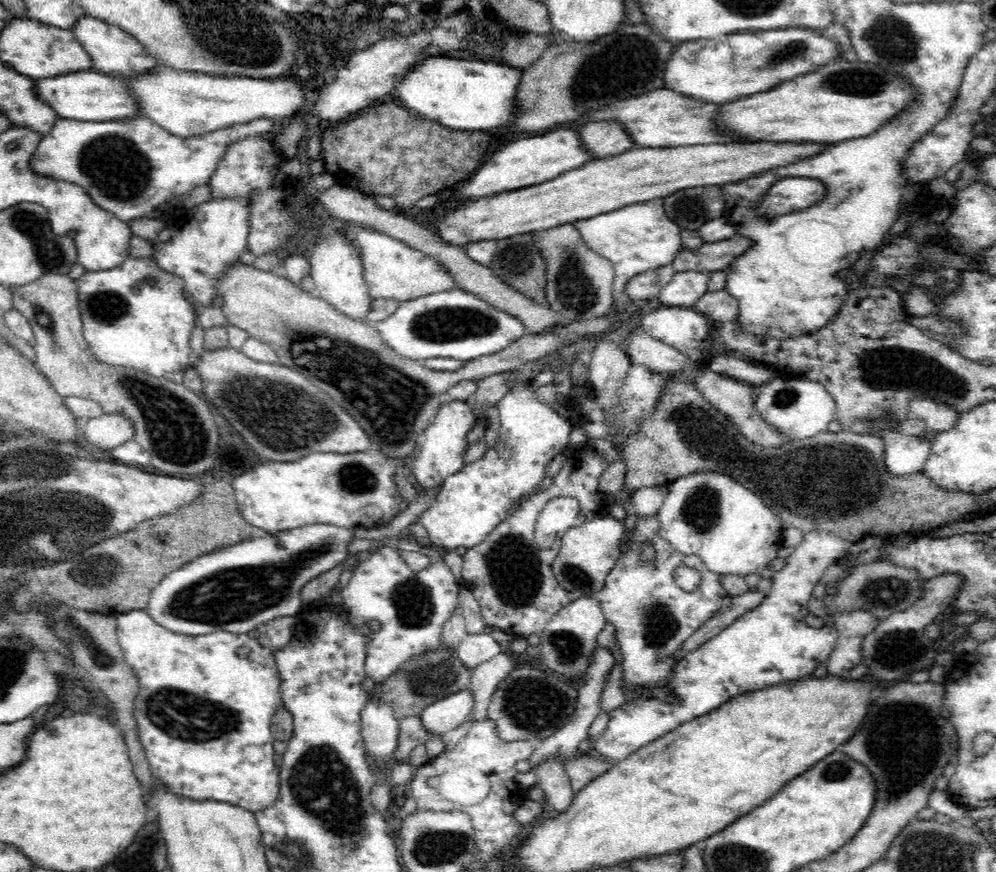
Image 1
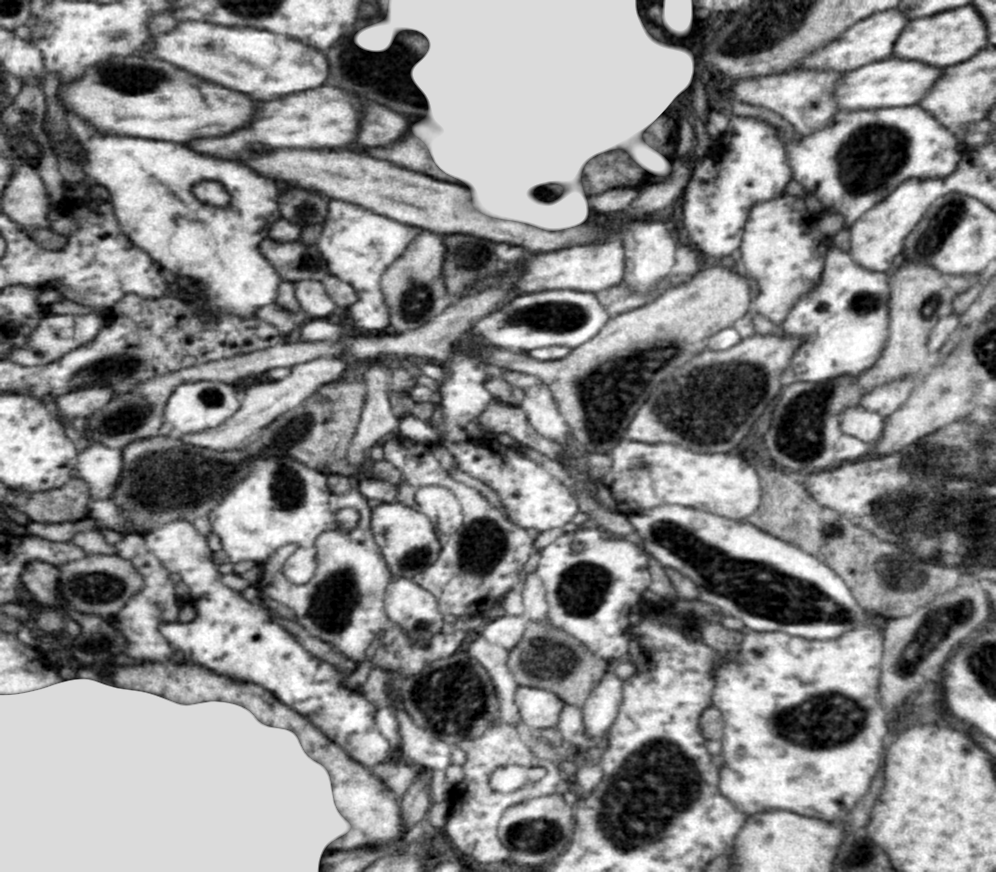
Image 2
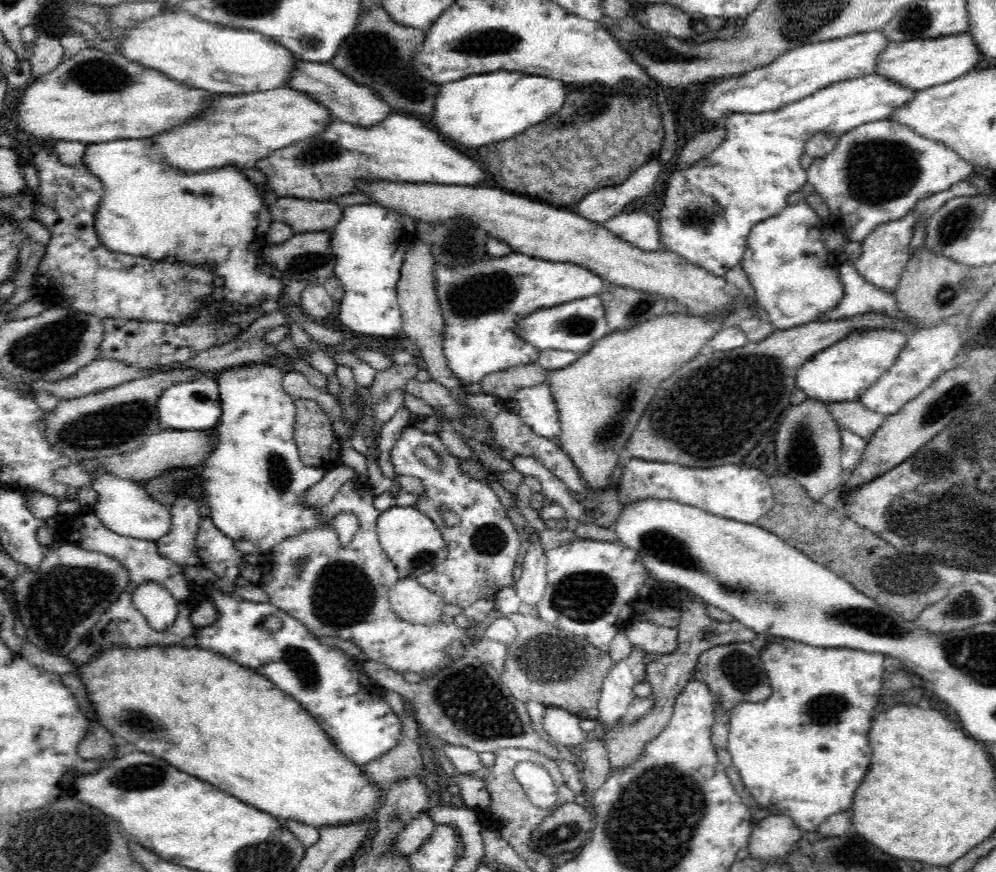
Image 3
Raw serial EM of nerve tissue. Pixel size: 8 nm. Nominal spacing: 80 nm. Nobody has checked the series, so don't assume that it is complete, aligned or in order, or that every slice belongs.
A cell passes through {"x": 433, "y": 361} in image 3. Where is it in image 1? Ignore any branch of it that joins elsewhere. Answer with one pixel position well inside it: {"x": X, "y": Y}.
{"x": 579, "y": 282}

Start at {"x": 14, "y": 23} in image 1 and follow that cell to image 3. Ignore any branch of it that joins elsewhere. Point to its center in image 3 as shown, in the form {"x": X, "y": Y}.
{"x": 916, "y": 65}

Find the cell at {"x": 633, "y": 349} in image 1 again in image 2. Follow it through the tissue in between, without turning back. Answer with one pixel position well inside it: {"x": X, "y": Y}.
{"x": 261, "y": 405}

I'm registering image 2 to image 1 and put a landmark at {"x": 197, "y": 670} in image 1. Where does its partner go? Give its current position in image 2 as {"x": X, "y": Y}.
{"x": 803, "y": 672}

